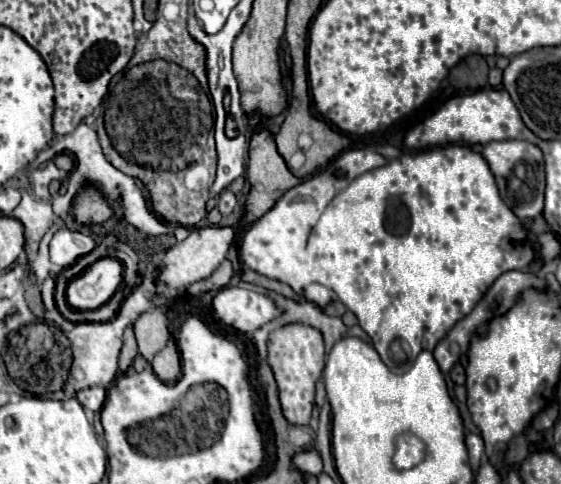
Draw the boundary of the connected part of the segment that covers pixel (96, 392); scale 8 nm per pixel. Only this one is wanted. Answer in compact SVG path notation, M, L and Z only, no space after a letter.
M93 386L93 388L81 390L81 392L77 394L77 400L81 402L83 408L87 408L87 410L91 410L91 412L99 412L101 406L103 406L103 402L105 402L105 394L107 394L105 388Z

